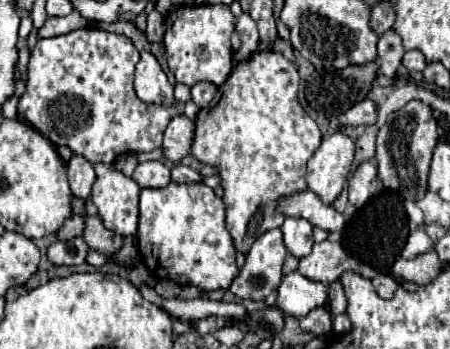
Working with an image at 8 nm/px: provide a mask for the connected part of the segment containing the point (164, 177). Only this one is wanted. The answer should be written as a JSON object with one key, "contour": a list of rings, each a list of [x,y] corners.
{"contour":[[[145,161],[137,165],[137,169],[133,171],[133,179],[141,189],[157,189],[165,187],[171,181],[171,171],[161,161]]]}

